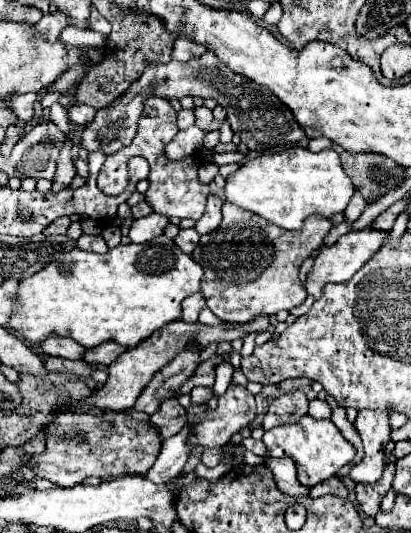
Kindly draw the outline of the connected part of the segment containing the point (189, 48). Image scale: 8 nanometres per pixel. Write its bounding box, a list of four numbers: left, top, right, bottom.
[171,36,205,62]

